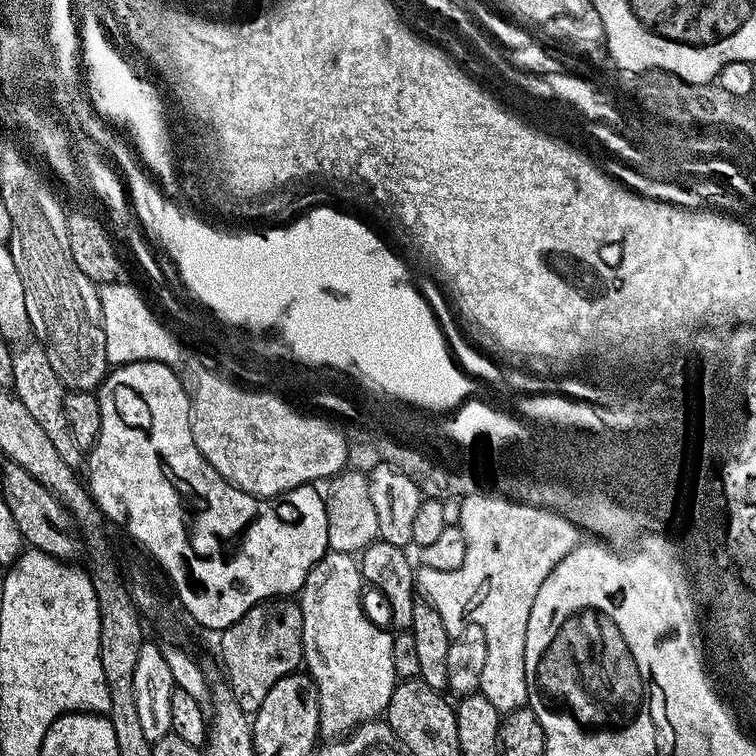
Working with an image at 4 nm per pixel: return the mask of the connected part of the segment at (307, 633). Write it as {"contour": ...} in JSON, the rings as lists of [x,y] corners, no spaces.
{"contour":[[[329,550],[310,570],[298,596],[304,623],[302,664],[316,684],[320,699],[320,731],[325,737],[328,735],[328,738],[343,737],[365,720],[383,717],[390,702],[390,694],[394,694],[398,683],[394,658],[390,658],[393,633],[383,632],[364,613],[364,604],[360,601],[360,584],[362,577],[359,563],[347,552]]]}

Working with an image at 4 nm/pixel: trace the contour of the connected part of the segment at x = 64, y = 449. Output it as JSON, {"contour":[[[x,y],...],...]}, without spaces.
{"contour":[[[39,343],[37,344],[32,344],[21,352],[17,351],[14,355],[14,394],[19,397],[22,406],[30,410],[30,414],[38,421],[38,426],[42,426],[44,433],[50,437],[50,443],[54,445],[54,450],[58,450],[62,462],[79,469],[82,464],[82,449],[78,446],[78,442],[74,442],[74,434],[70,430],[64,405],[66,395],[64,383],[58,378],[47,351]]]}

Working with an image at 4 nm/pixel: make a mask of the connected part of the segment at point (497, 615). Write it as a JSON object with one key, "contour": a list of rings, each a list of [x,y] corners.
{"contour":[[[499,494],[468,495],[458,506],[459,523],[466,526],[466,562],[458,566],[454,578],[446,572],[427,570],[422,592],[442,614],[448,632],[459,634],[467,624],[477,624],[485,631],[491,663],[500,664],[500,669],[493,676],[485,674],[481,678],[478,692],[488,699],[490,706],[507,714],[528,702],[524,624],[530,622],[534,594],[538,594],[542,582],[546,582],[566,554],[581,543],[582,532],[558,513],[519,504]]]}

